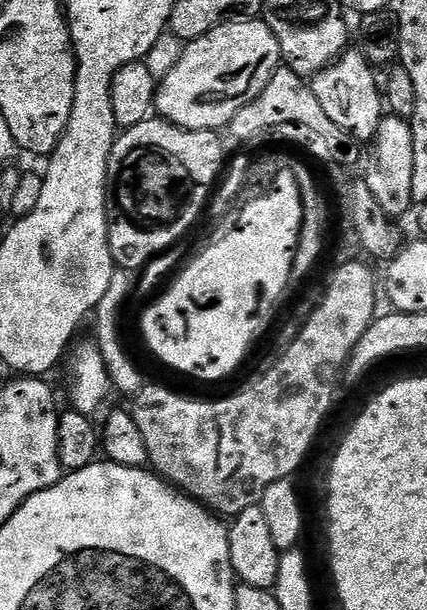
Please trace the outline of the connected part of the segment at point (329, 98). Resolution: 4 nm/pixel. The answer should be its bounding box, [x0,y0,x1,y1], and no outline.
[309,48,385,139]

